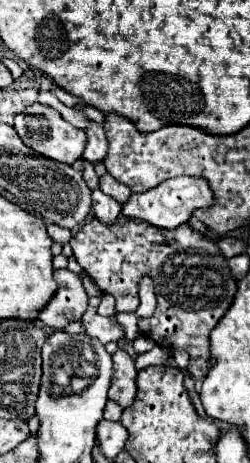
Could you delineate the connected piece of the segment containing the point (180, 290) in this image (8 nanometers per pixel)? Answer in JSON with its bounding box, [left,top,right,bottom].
[69,215,231,379]

